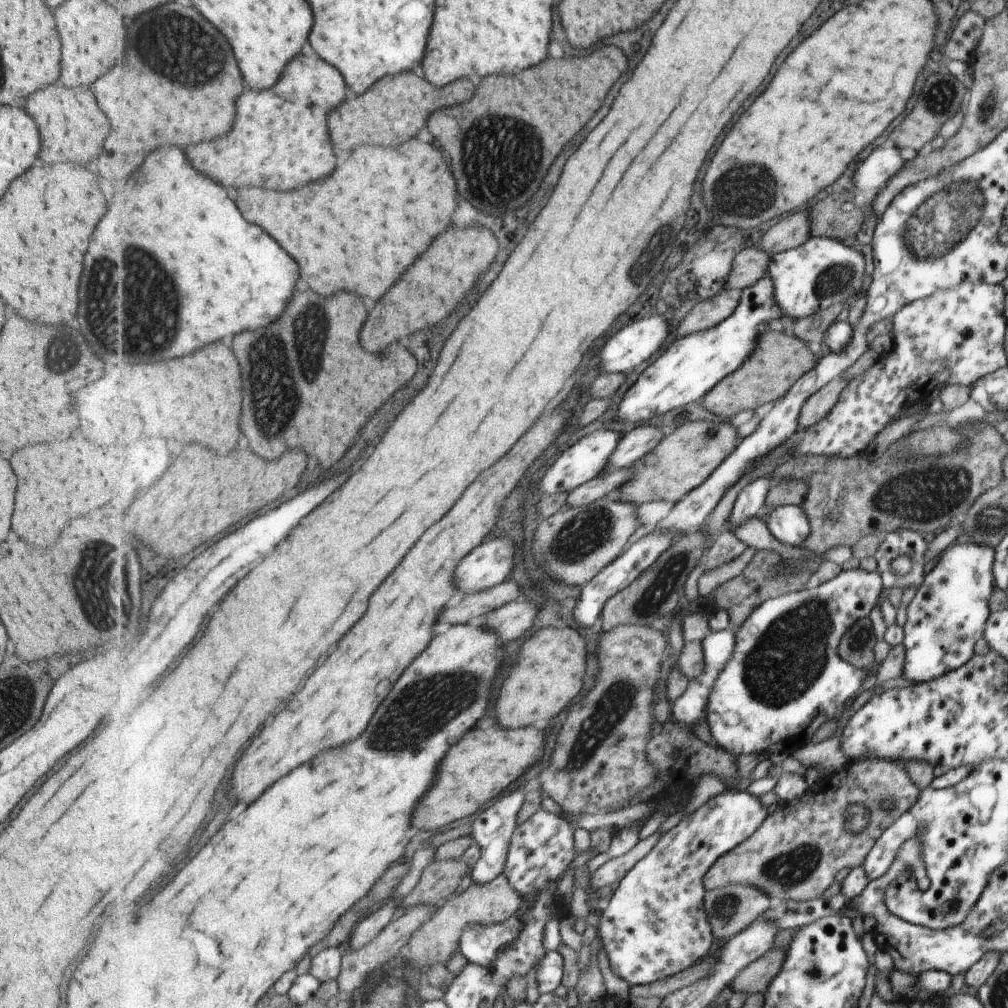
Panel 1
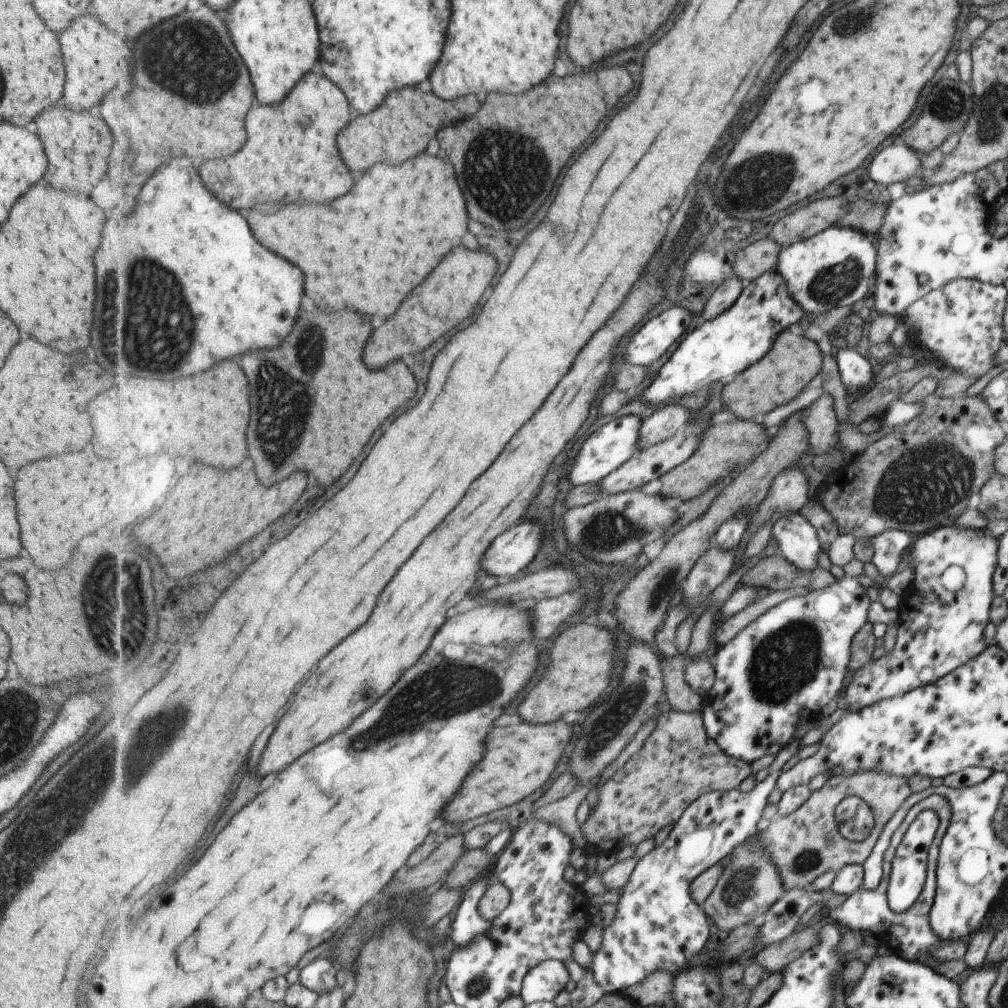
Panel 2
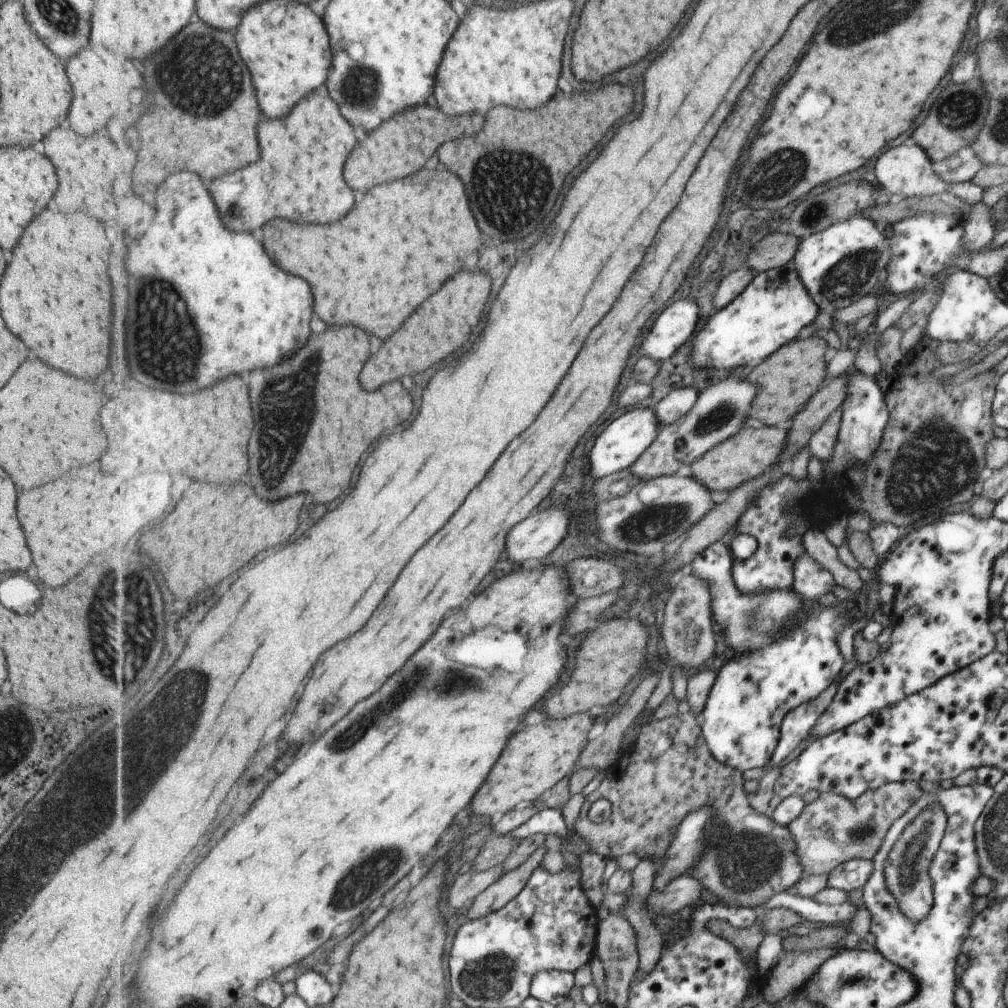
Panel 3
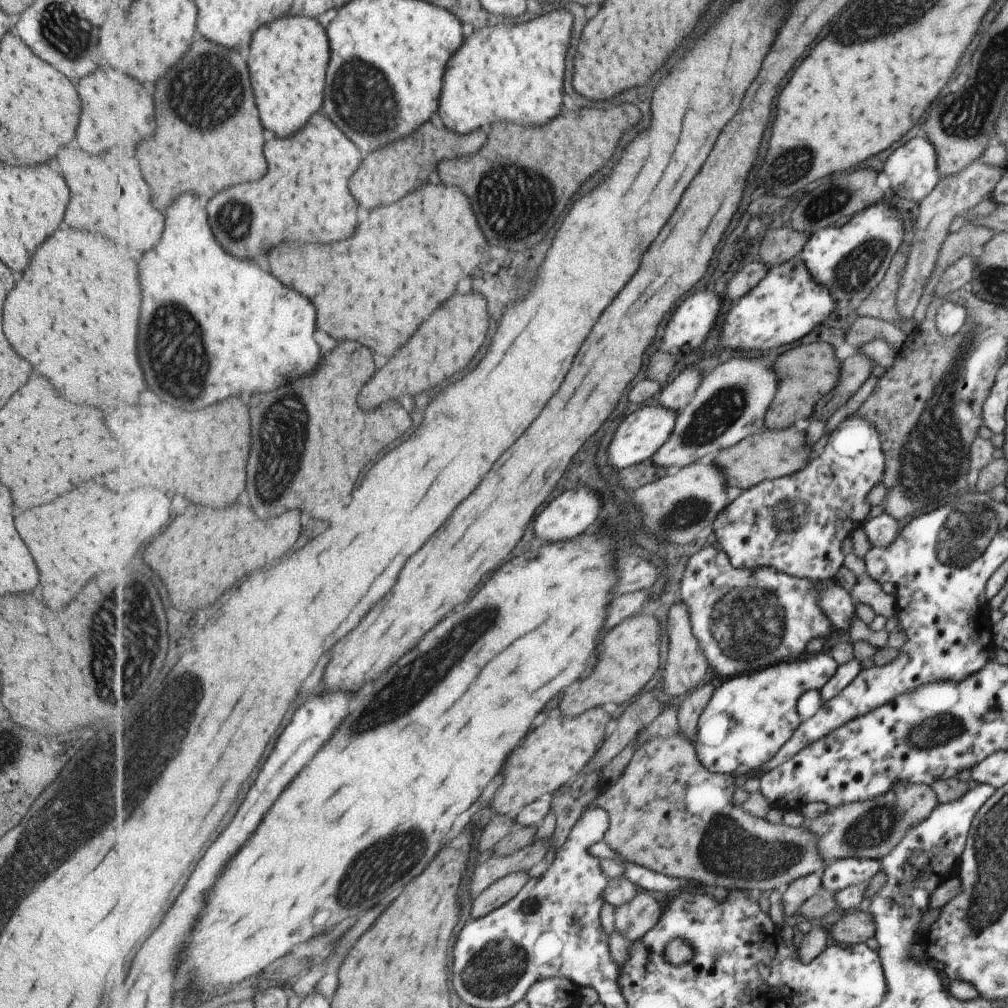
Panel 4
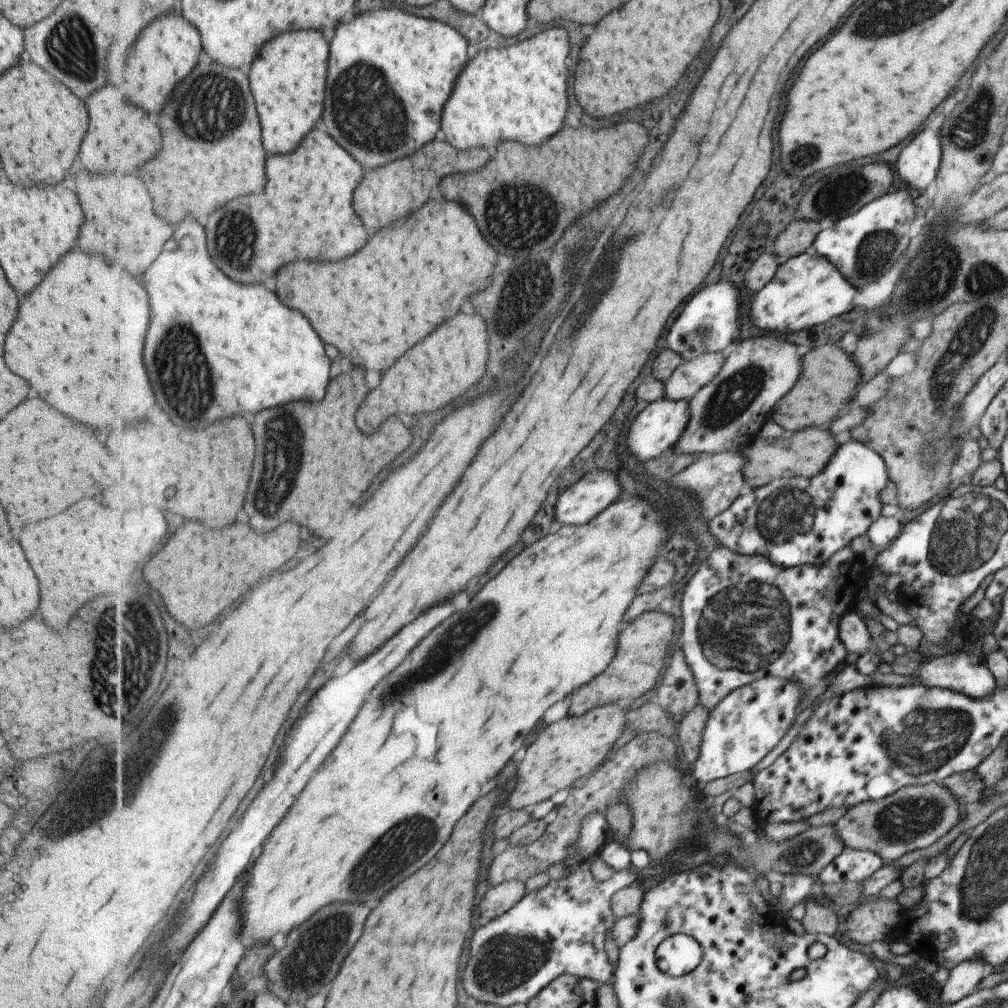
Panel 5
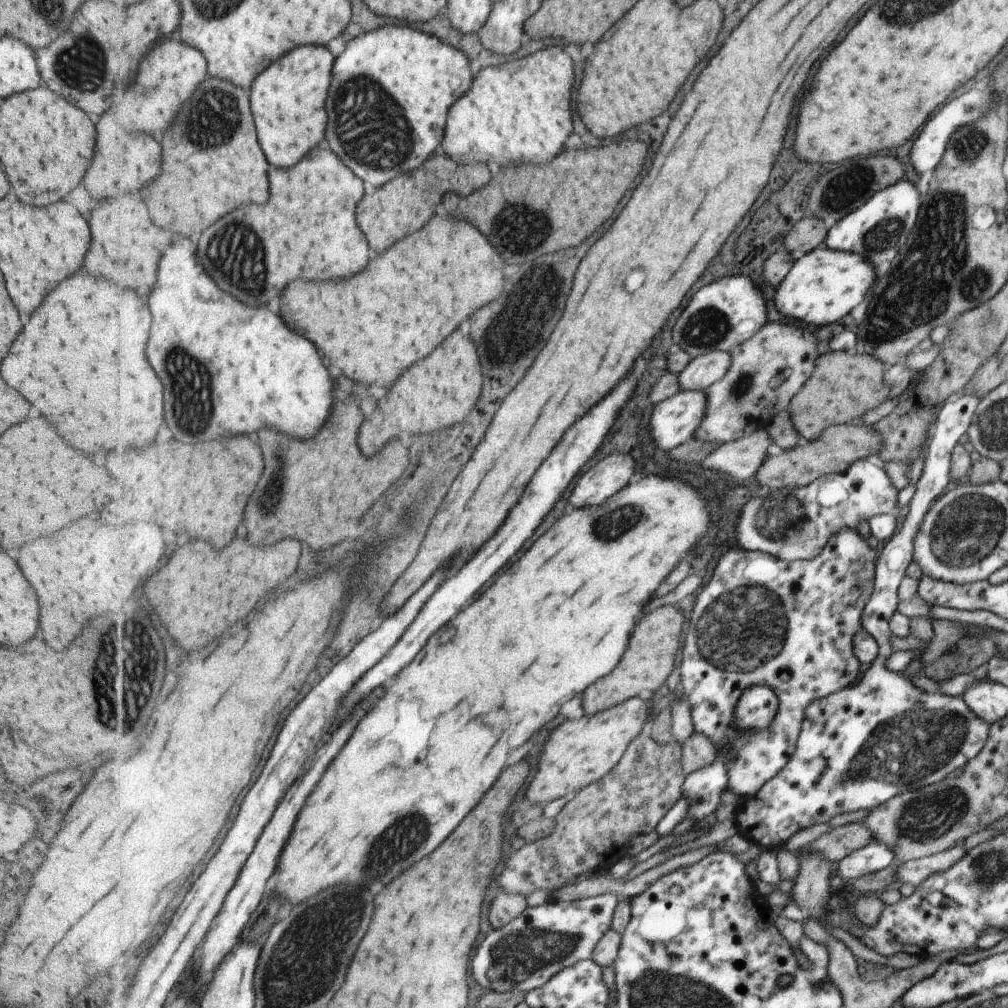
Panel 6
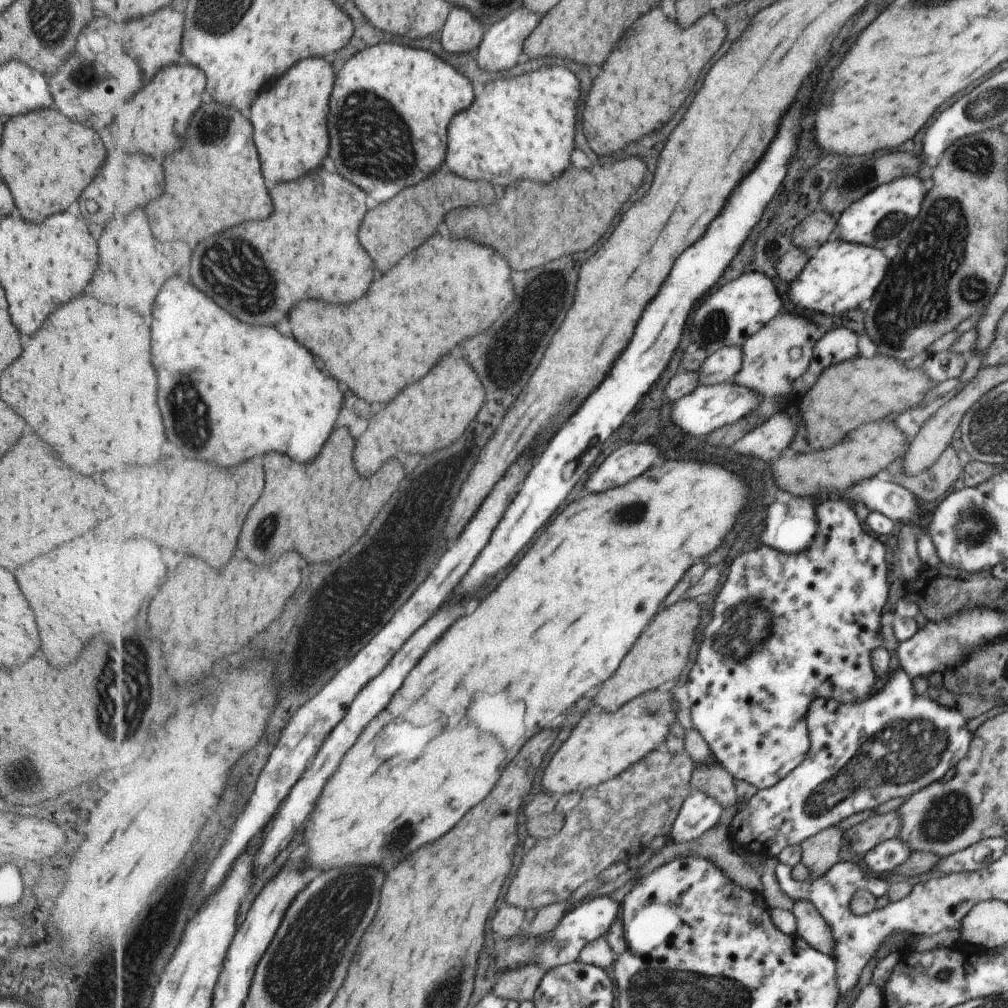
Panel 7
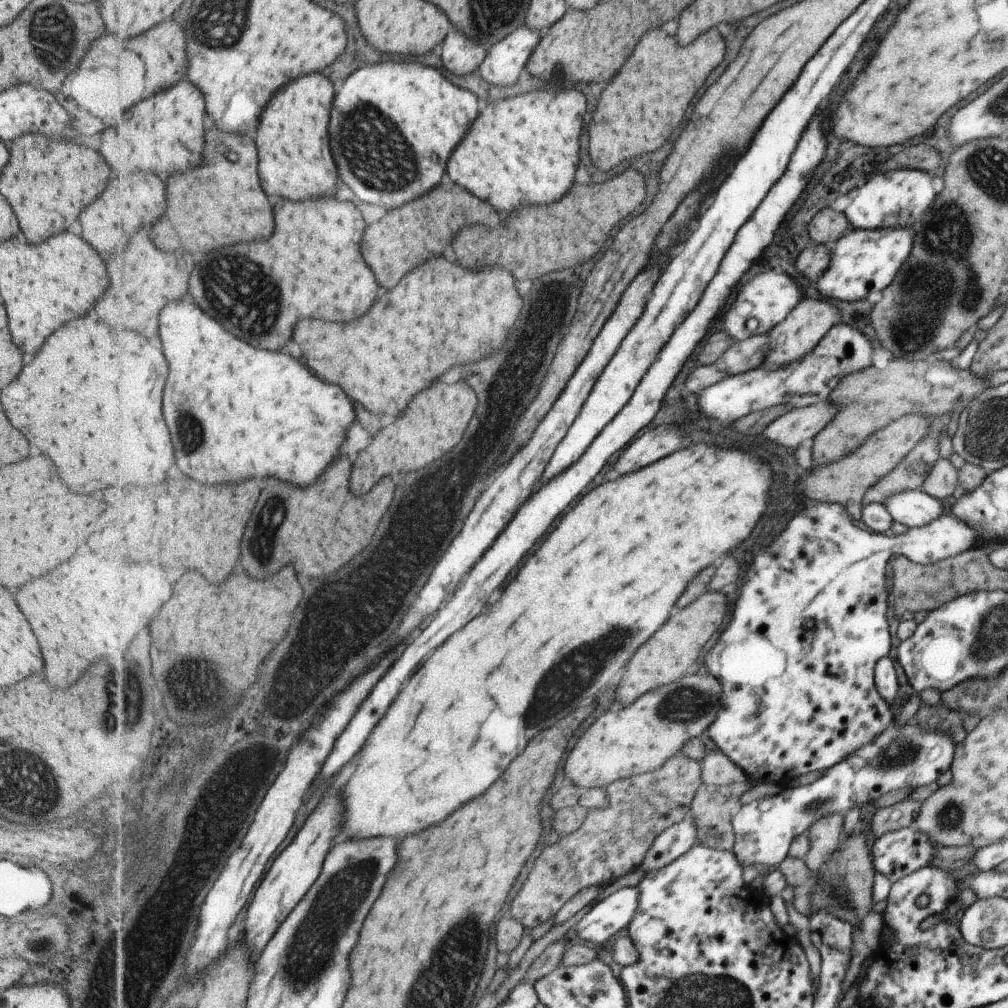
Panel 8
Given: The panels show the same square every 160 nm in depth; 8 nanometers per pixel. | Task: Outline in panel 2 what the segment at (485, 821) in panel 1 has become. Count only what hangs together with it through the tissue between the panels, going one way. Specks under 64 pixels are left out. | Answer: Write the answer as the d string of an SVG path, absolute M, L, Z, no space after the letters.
M494 867L485 873L483 878L479 878L477 882L471 884L463 894L464 900L458 907L456 918L451 922L451 931L449 933L456 947L468 945L471 941L474 941L477 935L485 934L487 931L490 931L491 923L481 916L478 906L481 898L483 898L483 895L488 889L489 880L487 880L487 878L492 875L492 872L495 872Z

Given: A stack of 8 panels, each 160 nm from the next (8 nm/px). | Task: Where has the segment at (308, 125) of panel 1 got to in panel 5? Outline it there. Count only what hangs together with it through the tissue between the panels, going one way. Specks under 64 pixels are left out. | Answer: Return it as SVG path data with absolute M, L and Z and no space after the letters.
M315 130L301 144L301 150L289 156L269 158L267 176L269 184L263 194L243 198L247 208L237 208L237 200L233 200L231 204L227 204L227 208L221 208L209 218L207 224L207 236L211 240L209 248L215 260L219 260L223 272L227 272L227 276L239 280L241 284L265 284L279 272L279 268L283 268L287 262L293 262L295 246L297 250L307 252L303 256L311 258L325 256L325 260L319 262L337 262L365 248L365 244L369 242L369 234L353 208L353 194L361 180L365 178L365 172L361 164L329 134Z

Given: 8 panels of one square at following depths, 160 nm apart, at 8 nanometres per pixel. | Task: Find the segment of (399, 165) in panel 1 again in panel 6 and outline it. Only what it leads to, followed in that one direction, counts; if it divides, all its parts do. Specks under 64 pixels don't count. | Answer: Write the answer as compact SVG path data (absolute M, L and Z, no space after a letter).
M435 216L423 230L419 230L415 236L409 236L405 240L401 240L397 246L393 246L391 250L387 250L383 256L377 256L367 270L363 270L359 276L351 278L351 280L345 280L341 284L325 284L325 282L317 282L317 284L309 284L309 282L303 282L303 280L297 280L293 282L287 292L283 292L281 296L281 316L287 320L287 324L291 324L291 328L299 330L299 332L307 332L307 336L311 336L311 340L315 340L315 344L319 344L319 348L323 348L323 354L331 360L331 364L335 368L341 368L343 374L347 374L349 378L357 380L363 384L379 384L379 386L385 386L385 388L391 388L393 382L397 382L397 378L409 370L415 362L423 360L425 356L429 356L439 344L445 342L447 336L451 336L469 316L473 316L479 308L483 308L485 304L493 302L495 298L499 298L505 290L505 274L503 274L503 268L505 268L505 260L495 246L477 227L473 226L469 222L463 222L459 219L455 219L451 216L446 218L440 218Z

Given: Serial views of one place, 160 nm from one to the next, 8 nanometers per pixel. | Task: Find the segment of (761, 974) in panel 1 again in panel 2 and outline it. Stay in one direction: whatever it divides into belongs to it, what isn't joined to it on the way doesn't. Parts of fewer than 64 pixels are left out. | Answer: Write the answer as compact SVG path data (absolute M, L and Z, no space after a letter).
M807 926L802 930L794 931L787 938L771 946L764 947L758 952L754 962L769 970L770 974L781 972L789 962L793 962L797 956L807 952L811 946L815 946L817 944L815 940L817 940L817 929Z

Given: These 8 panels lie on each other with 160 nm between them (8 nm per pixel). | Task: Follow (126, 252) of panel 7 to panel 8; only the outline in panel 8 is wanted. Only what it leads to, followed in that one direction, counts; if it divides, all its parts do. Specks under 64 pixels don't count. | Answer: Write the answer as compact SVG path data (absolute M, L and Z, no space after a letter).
M139 232L135 240L131 240L129 252L139 254L111 254L107 264L109 288L95 302L95 314L101 322L111 320L111 328L127 328L135 332L143 332L143 336L159 336L159 314L171 300L181 300L189 292L189 278L195 270L195 260L187 252L167 254L155 248L149 242L147 232Z

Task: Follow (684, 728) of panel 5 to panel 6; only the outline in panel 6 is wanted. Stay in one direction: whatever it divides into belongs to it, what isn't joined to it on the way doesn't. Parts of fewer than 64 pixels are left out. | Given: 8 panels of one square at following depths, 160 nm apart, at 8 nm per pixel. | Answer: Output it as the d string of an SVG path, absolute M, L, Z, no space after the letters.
M697 733L682 748L682 761L687 774L712 765L718 756L718 748L705 736Z

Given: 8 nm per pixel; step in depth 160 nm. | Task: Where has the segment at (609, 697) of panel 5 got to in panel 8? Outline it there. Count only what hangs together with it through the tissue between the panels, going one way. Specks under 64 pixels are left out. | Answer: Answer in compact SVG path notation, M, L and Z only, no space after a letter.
M713 592L701 596L685 610L677 610L677 614L673 614L673 618L633 656L627 674L611 693L616 698L614 706L629 706L649 691L683 678L687 670L699 660L705 644L721 630L723 620L729 614L729 606L733 608L733 599L732 604L729 604L727 594Z

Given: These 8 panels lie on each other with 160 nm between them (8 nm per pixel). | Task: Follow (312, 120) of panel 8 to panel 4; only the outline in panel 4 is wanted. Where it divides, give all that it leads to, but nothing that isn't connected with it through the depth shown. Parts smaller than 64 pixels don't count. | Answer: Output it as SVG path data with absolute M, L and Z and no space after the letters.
M285 18L255 32L251 44L251 82L263 116L263 126L279 138L299 132L309 118L321 110L325 94L325 76L331 62L330 37L317 20Z

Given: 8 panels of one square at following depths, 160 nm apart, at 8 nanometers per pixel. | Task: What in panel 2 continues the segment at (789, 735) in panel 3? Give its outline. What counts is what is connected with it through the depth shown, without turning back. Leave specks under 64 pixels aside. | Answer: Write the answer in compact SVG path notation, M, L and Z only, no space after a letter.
M807 717L798 724L795 735L786 747L779 751L774 761L768 767L768 775L747 793L738 789L730 791L711 791L699 795L696 801L685 809L683 816L676 822L669 838L659 847L653 848L646 854L632 872L629 884L622 889L621 900L617 905L617 916L609 928L603 928L602 945L594 954L594 961L591 963L593 975L597 983L603 988L606 994L626 995L626 990L641 984L647 980L647 976L653 976L655 972L671 972L674 976L681 974L689 968L689 962L703 950L707 940L711 941L711 926L706 910L701 904L693 900L691 885L696 878L709 870L717 863L734 852L749 838L755 838L763 829L763 813L769 804L769 794L775 790L781 766L795 754L799 749L799 741L811 728L814 727L814 717Z

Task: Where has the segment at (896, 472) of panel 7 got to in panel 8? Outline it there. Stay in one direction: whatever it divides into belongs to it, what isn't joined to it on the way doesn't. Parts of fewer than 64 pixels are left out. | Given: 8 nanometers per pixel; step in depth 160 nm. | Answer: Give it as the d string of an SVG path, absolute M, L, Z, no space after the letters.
M940 457L935 460L929 474L921 483L921 489L936 499L949 497L953 494L956 480L956 469L952 467L948 459Z

